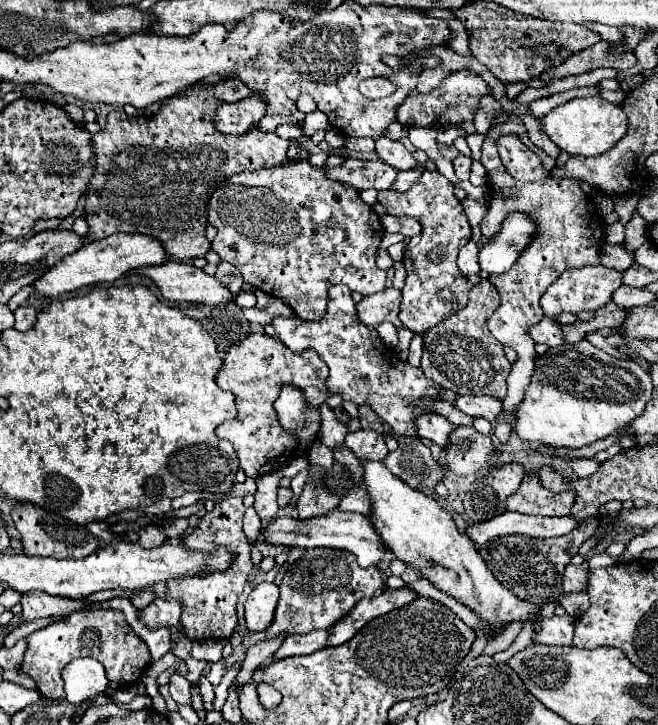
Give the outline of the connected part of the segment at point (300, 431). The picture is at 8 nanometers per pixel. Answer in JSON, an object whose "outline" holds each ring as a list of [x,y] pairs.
{"outline":[[[282,387],[278,401],[274,403],[278,419],[286,431],[292,431],[298,437],[300,447],[308,447],[320,429],[320,411],[304,403],[304,395],[296,387]]]}

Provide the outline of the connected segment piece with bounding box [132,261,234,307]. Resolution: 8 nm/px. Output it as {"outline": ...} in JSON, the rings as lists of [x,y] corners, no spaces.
{"outline":[[[162,263],[156,267],[144,267],[132,271],[132,275],[150,277],[166,301],[190,301],[202,305],[226,305],[234,301],[230,289],[216,277],[206,275],[202,269],[186,263]]]}

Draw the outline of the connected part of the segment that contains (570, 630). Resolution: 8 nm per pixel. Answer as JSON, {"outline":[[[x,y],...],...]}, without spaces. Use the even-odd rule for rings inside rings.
{"outline":[[[550,617],[542,621],[542,629],[536,635],[538,643],[544,645],[574,645],[574,617]]]}

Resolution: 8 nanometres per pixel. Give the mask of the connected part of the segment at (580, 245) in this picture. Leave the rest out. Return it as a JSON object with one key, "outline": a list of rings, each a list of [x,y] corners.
{"outline":[[[510,117],[506,123],[494,125],[482,145],[480,163],[484,165],[486,175],[488,175],[486,187],[488,187],[490,201],[488,201],[488,213],[480,223],[482,239],[478,241],[478,247],[484,247],[486,243],[490,243],[490,239],[500,231],[500,225],[506,219],[506,215],[510,215],[514,211],[522,211],[522,213],[530,215],[530,219],[534,217],[534,223],[538,227],[530,247],[526,247],[522,257],[516,259],[514,267],[506,273],[488,277],[490,283],[498,289],[498,293],[502,297],[502,305],[488,319],[488,329],[502,345],[508,345],[518,353],[518,361],[512,365],[512,371],[506,379],[508,395],[502,401],[504,413],[514,415],[514,411],[518,409],[518,403],[522,401],[522,395],[530,383],[532,371],[534,371],[536,351],[534,351],[534,341],[530,339],[530,335],[526,335],[526,331],[542,319],[540,297],[544,295],[546,287],[560,277],[562,271],[600,263],[600,249],[604,245],[604,225],[602,225],[600,213],[596,211],[596,203],[592,201],[590,195],[586,195],[582,191],[578,181],[550,177],[550,179],[536,181],[536,183],[522,183],[522,181],[514,179],[512,175],[508,175],[508,171],[506,171],[506,167],[502,167],[500,155],[496,151],[496,139],[500,135],[508,135],[508,133],[518,135],[522,139],[522,143],[526,143],[530,149],[534,149],[546,169],[554,169],[556,159],[550,157],[546,151],[536,147],[528,139],[526,127],[518,117]]]}

